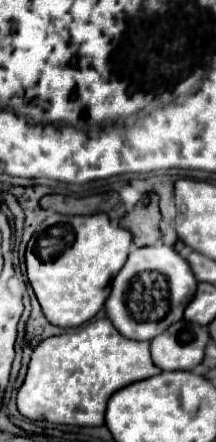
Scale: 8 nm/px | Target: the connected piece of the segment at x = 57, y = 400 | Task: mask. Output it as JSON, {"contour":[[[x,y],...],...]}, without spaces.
{"contour":[[[108,318],[92,320],[74,334],[42,340],[28,364],[28,374],[18,390],[18,410],[30,420],[48,420],[72,426],[102,426],[108,398],[138,380],[160,374],[150,358],[150,342],[122,338]]]}

